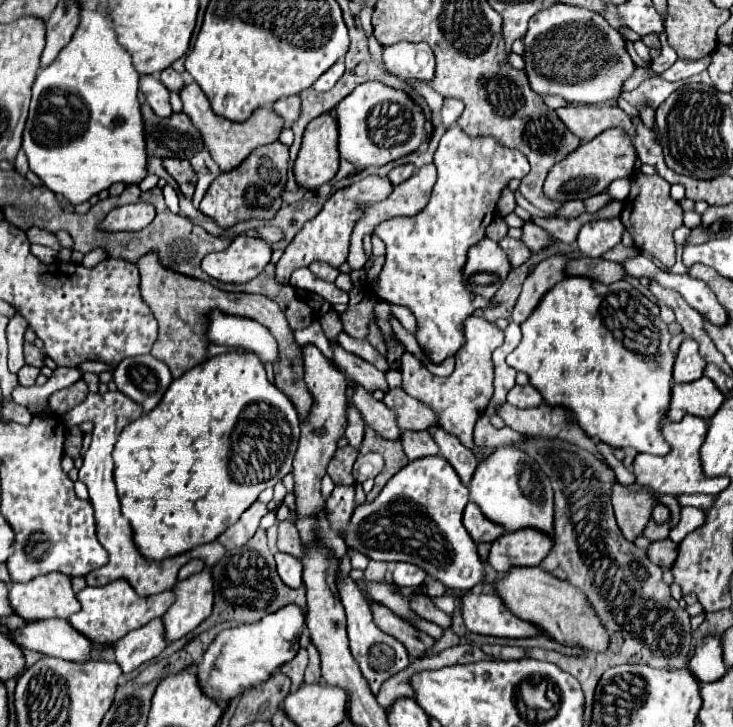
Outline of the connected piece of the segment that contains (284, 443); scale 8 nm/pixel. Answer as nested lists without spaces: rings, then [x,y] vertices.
[[[233,350],[187,370],[171,382],[151,412],[123,428],[113,450],[121,512],[133,526],[139,552],[149,560],[165,560],[193,546],[213,542],[239,520],[259,492],[273,488],[291,472],[297,442],[299,414],[289,398],[267,380],[265,368],[253,352]]]

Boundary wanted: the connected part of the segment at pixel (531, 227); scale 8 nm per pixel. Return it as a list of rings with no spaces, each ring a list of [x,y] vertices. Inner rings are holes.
[[[525,222],[525,226],[521,228],[523,230],[523,236],[521,236],[521,240],[527,244],[527,248],[529,250],[533,250],[533,252],[537,252],[537,250],[541,250],[543,246],[547,246],[551,240],[549,240],[549,232],[547,230],[543,230],[541,226],[537,226],[537,224],[533,224],[533,222]]]

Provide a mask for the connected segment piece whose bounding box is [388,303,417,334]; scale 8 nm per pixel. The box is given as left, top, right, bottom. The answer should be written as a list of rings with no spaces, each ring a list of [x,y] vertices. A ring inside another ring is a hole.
[[[390,303],[388,304],[390,308],[399,308],[399,310],[397,310],[397,316],[399,316],[399,318],[396,319],[405,329],[407,329],[412,334],[415,334],[417,330],[417,322],[412,312],[405,306],[394,305]]]

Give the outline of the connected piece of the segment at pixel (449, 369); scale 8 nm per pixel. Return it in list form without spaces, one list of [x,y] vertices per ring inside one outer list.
[[[422,351],[422,354],[426,361],[426,368],[435,376],[447,377],[454,371],[455,359],[453,356],[446,358],[440,365],[435,365],[427,358],[426,352]]]

